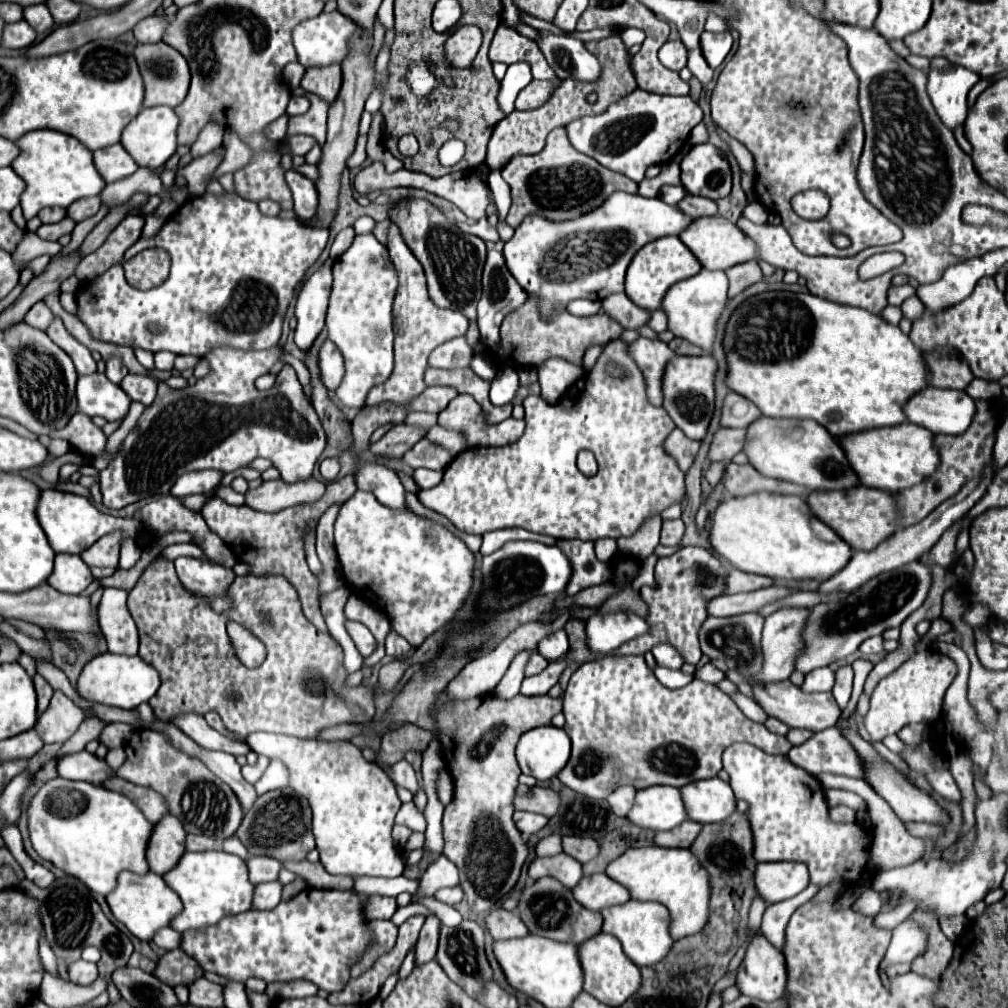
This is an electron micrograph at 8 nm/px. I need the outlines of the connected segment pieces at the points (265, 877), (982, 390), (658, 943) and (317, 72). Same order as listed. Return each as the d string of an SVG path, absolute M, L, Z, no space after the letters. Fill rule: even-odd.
M251 856L247 860L247 868L249 868L249 880L253 884L261 884L261 882L269 882L269 880L277 880L277 874L281 870L281 864L275 858L267 858L267 856Z
M975 378L967 388L965 392L969 392L975 400L977 398L991 398L991 396L999 396L1001 394L1001 386L997 382L989 382L989 380L981 380L981 378Z
M629 900L621 906L613 906L609 910L601 910L603 916L603 926L601 932L613 934L621 946L623 952L631 958L633 964L637 966L651 966L663 960L673 944L673 938L669 934L669 910L657 902L639 902L639 900Z
M313 66L313 70L305 70L299 88L317 94L331 104L339 94L341 82L341 66Z

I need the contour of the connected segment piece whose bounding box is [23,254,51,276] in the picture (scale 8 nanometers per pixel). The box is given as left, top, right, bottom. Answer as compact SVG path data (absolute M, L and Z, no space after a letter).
M43 254L43 256L39 256L39 258L33 258L31 262L27 262L23 268L29 268L29 270L33 272L33 276L37 276L37 274L41 274L41 272L45 270L45 266L49 264L49 260L51 260L51 256Z

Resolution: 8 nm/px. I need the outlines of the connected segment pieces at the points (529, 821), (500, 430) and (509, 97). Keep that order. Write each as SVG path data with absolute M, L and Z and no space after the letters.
M515 812L513 820L515 820L515 826L521 830L523 836L531 836L531 834L539 832L547 824L545 816L533 814L533 812Z
M455 396L449 406L439 412L439 424L467 434L469 446L505 446L521 438L525 420L507 418L497 424L487 424L479 404L471 396Z
M517 62L517 64L511 64L511 66L507 68L507 74L505 74L503 82L501 82L501 90L499 90L499 98L497 98L499 108L501 108L501 112L503 112L505 116L509 116L509 114L513 112L513 102L515 102L517 94L519 94L531 80L533 80L533 76L531 76L529 64Z

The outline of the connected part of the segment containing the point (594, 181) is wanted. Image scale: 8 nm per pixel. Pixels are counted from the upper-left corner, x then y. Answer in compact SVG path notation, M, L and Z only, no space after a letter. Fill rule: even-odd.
M555 128L547 136L547 146L535 156L513 156L501 168L503 180L511 186L511 208L507 214L507 224L517 228L521 220L529 214L541 214L549 220L569 220L577 218L593 208L601 206L607 196L615 190L637 192L637 184L623 174L603 168L593 158L577 152L563 128ZM555 212L555 214L553 214Z

